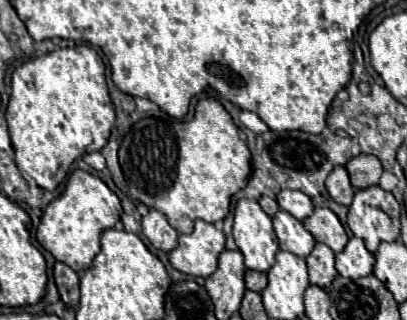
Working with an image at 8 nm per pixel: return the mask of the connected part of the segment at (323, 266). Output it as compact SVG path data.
M317 242L315 248L313 248L313 252L305 260L307 260L311 284L315 284L319 288L329 288L331 282L335 280L335 276L337 276L333 250L329 246Z

